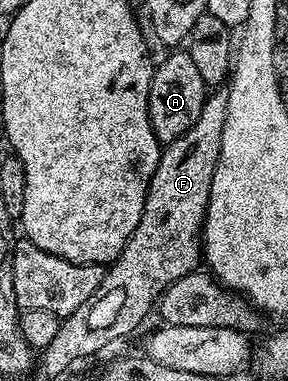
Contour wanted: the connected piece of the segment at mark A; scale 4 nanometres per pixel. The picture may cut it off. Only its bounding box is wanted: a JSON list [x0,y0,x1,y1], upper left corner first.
[148,51,208,143]

